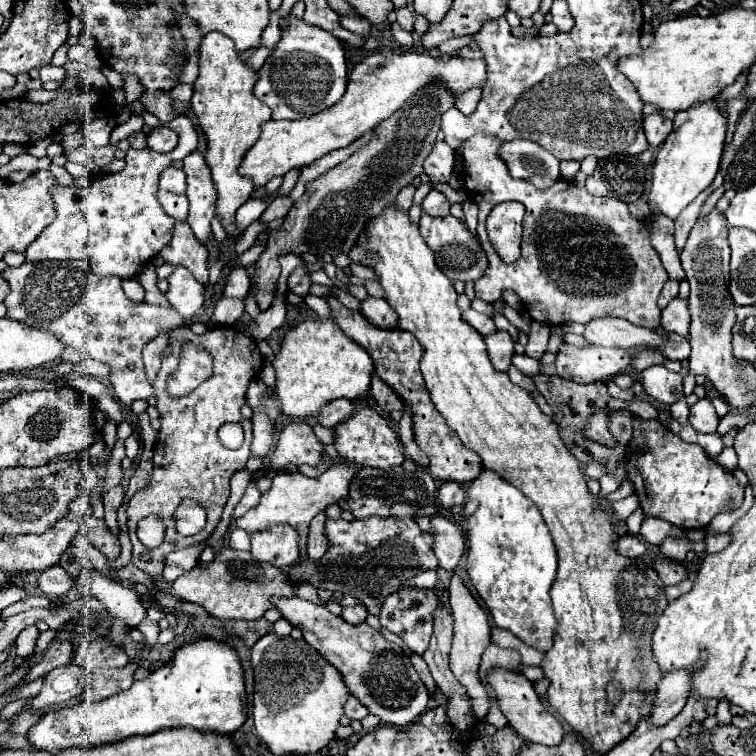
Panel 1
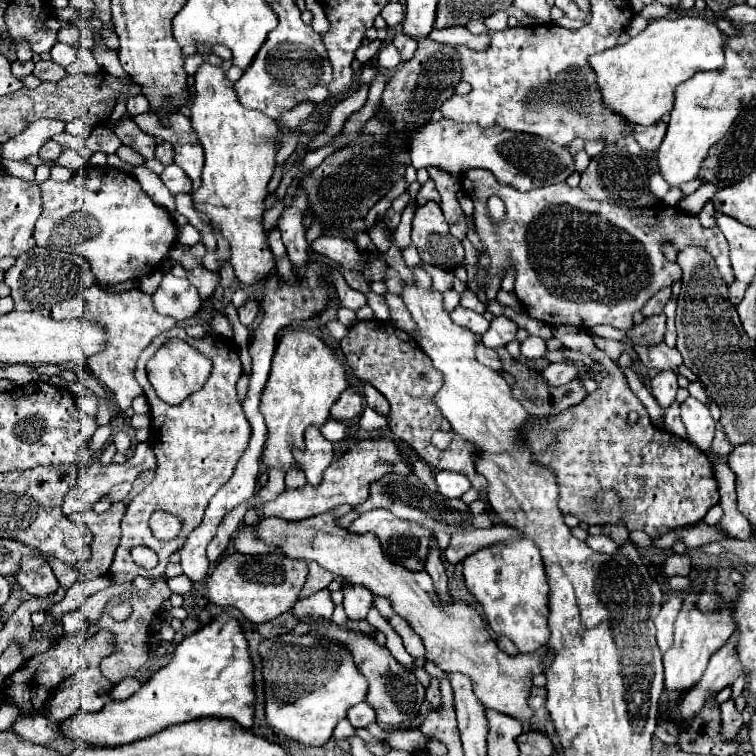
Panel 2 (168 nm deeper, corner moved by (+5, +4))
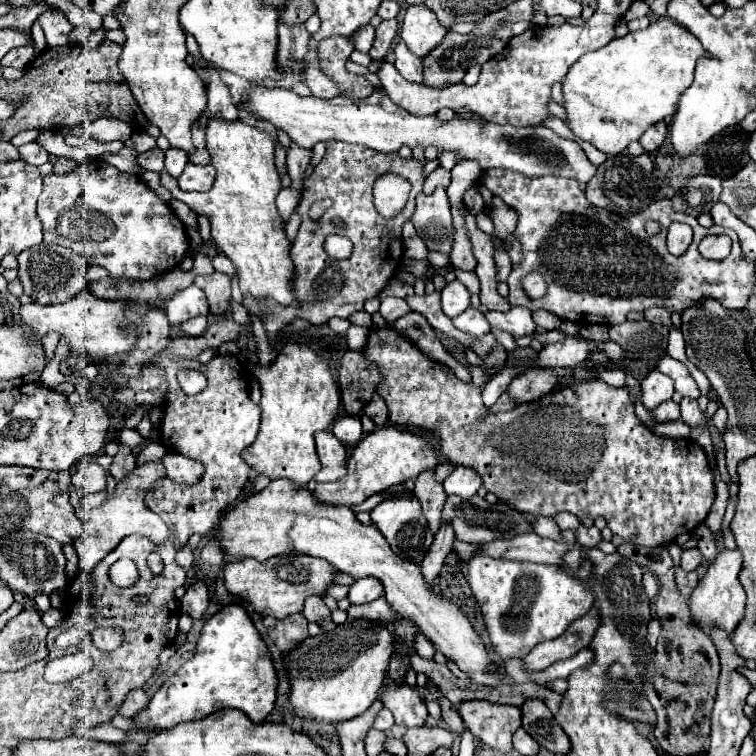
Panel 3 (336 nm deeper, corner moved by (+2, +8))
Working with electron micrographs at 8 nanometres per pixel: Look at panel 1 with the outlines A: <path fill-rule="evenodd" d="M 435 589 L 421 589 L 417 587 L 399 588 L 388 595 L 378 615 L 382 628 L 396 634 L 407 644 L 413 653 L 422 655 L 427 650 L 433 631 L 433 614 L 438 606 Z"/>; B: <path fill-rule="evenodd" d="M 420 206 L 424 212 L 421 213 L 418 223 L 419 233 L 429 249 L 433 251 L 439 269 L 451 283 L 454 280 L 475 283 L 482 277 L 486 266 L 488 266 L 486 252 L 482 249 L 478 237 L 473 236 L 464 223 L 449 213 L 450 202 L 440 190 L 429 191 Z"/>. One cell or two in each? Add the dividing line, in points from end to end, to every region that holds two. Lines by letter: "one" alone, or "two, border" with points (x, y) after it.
A: one
B: two, border (424, 211), (434, 216), (449, 214)

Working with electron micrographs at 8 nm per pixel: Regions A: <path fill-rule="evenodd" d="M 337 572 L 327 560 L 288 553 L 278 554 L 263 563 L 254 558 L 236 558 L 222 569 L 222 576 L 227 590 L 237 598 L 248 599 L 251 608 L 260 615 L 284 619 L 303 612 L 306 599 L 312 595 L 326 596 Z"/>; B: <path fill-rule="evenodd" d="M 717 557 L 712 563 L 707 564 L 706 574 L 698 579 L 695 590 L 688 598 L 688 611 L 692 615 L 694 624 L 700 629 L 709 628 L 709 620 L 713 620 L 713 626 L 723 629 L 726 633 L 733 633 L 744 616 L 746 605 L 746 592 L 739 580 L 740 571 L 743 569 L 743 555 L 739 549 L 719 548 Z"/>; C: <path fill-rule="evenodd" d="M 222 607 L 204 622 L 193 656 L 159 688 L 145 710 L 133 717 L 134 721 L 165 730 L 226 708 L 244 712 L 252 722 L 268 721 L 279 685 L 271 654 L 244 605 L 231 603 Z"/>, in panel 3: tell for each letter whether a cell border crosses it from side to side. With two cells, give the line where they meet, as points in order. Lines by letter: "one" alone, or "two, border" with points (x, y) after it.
A: one
B: one
C: one

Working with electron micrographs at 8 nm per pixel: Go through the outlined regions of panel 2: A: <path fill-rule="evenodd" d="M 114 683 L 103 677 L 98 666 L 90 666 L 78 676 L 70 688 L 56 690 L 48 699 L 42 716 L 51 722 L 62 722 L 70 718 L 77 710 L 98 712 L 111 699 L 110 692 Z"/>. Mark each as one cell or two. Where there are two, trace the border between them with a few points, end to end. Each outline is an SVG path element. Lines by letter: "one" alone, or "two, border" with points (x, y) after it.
A: one

